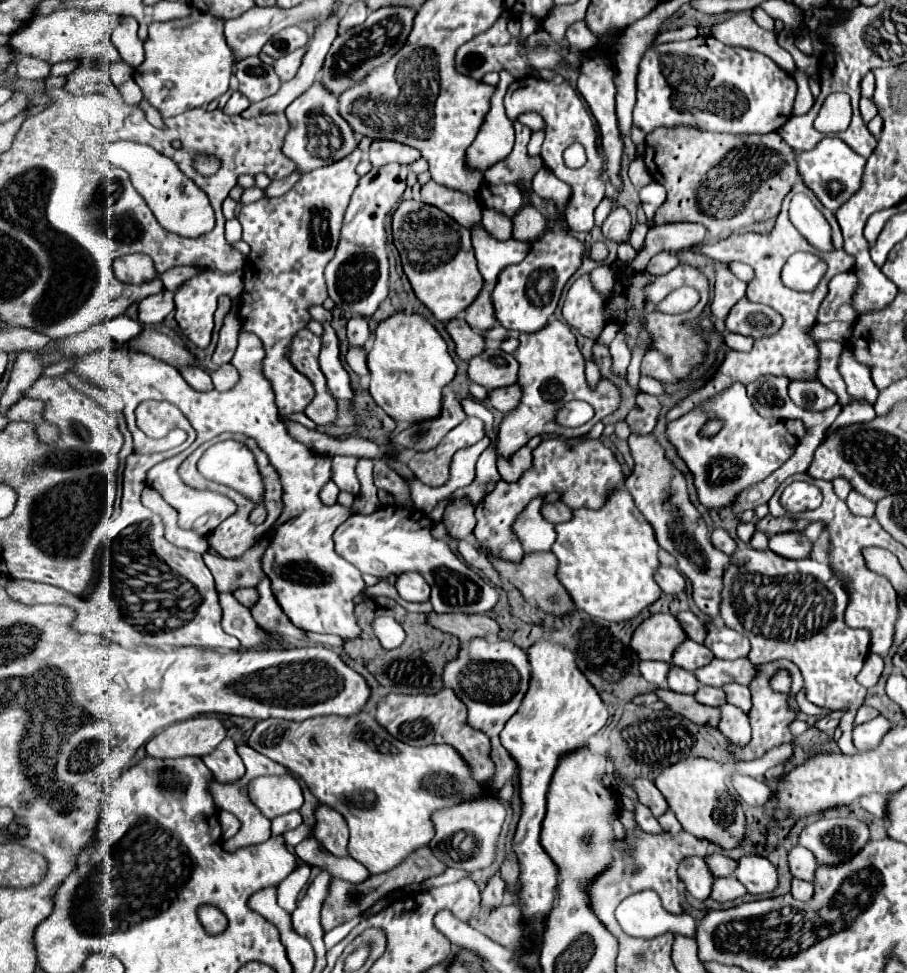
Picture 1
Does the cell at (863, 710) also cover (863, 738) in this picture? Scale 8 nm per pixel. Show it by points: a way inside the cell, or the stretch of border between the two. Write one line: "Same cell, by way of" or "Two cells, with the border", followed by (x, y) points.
Two cells, with the border (855, 726), (861, 725), (862, 723), (867, 723), (868, 721), (871, 721), (872, 719), (875, 719), (876, 717), (878, 717), (878, 715), (880, 715)

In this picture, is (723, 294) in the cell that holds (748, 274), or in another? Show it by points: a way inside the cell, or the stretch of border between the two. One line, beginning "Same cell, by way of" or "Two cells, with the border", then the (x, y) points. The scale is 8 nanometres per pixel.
Two cells, with the border (726, 263), (726, 265), (730, 268), (730, 271), (738, 279), (745, 281), (747, 284)

